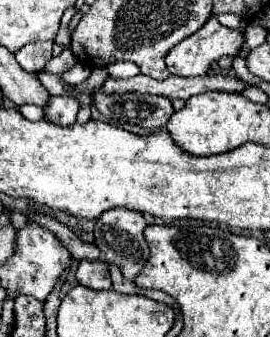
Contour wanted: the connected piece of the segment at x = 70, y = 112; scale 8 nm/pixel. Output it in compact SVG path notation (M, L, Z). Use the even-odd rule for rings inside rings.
M50 96L48 104L44 106L44 118L58 124L58 126L70 126L76 122L80 106L76 98L72 96Z

